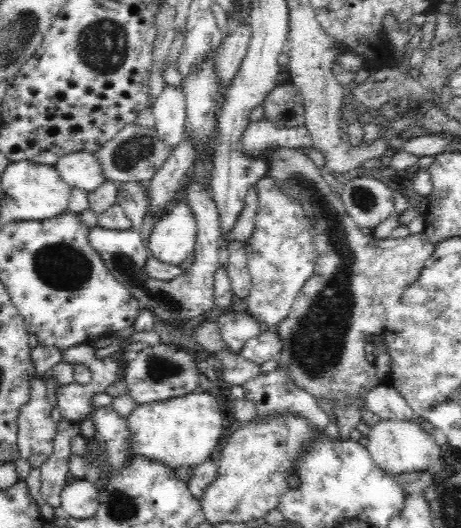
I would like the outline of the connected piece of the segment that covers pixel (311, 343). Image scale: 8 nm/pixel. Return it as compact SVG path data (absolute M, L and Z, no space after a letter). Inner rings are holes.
M269 145L256 158L265 161L264 176L271 179L274 188L279 189L279 192L283 193L289 201L301 207L303 218L309 222L311 233L313 233L310 239L312 249L316 254L313 274L303 283L295 297L291 314L287 316L287 320L283 320L275 328L283 341L282 350L277 356L279 365L289 367L291 379L304 391L322 396L329 401L331 398L340 400L342 407L338 409L334 406L338 416L336 425L340 430L340 439L346 440L349 439L351 428L355 428L356 424L361 422L352 399L357 398L358 394L364 398L366 392L383 383L377 379L373 365L365 359L365 345L368 337L375 332L377 334L383 332L390 310L399 302L406 288L419 278L427 260L435 252L436 244L431 242L423 231L419 234L411 233L404 238L385 240L362 234L356 222L347 215L338 194L331 190L331 185L327 183L320 168L315 165L315 161L305 153L305 149ZM343 396L348 396L346 398L350 404L348 407L342 403Z

